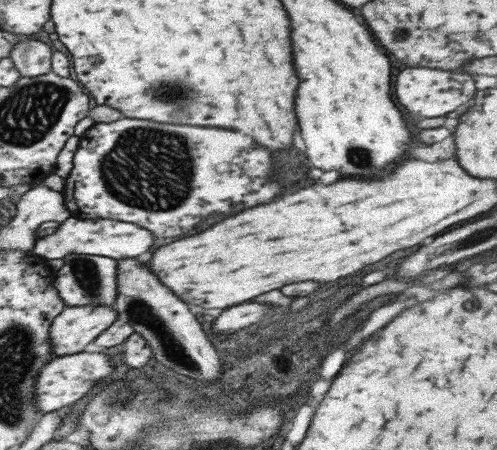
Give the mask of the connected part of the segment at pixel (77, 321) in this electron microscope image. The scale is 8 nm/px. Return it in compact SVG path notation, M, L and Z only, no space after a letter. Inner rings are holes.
M63 308L63 312L49 326L51 354L55 358L83 352L83 348L97 340L105 328L117 320L113 308Z

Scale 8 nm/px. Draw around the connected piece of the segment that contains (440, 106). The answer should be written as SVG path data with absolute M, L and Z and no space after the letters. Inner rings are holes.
M405 68L395 76L393 92L397 102L403 104L407 112L417 114L421 118L435 118L435 116L449 114L457 106L465 104L475 94L475 86L471 76L467 74L443 72L443 70L431 70L431 68Z

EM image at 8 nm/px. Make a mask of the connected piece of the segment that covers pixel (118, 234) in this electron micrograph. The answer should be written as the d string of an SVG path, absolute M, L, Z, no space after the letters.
M67 216L53 234L49 236L37 236L31 252L39 256L41 260L55 260L55 258L65 258L67 254L85 254L85 256L107 256L107 258L133 258L149 250L153 242L153 236L133 224L125 222L115 222L115 220L77 220L73 216Z

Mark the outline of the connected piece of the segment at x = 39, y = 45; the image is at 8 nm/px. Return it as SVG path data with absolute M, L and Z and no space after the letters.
M21 38L9 58L13 60L15 70L21 74L21 78L35 78L51 72L51 56L53 52L49 52L47 44L39 40Z

